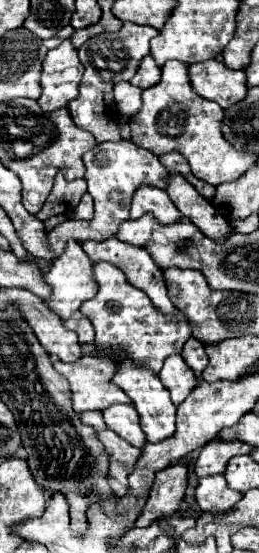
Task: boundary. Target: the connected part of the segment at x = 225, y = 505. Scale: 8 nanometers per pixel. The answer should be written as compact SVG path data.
M210 475L202 477L196 489L196 501L198 507L206 513L226 513L230 511L238 501L242 499L242 493L230 489L226 485L224 475Z

